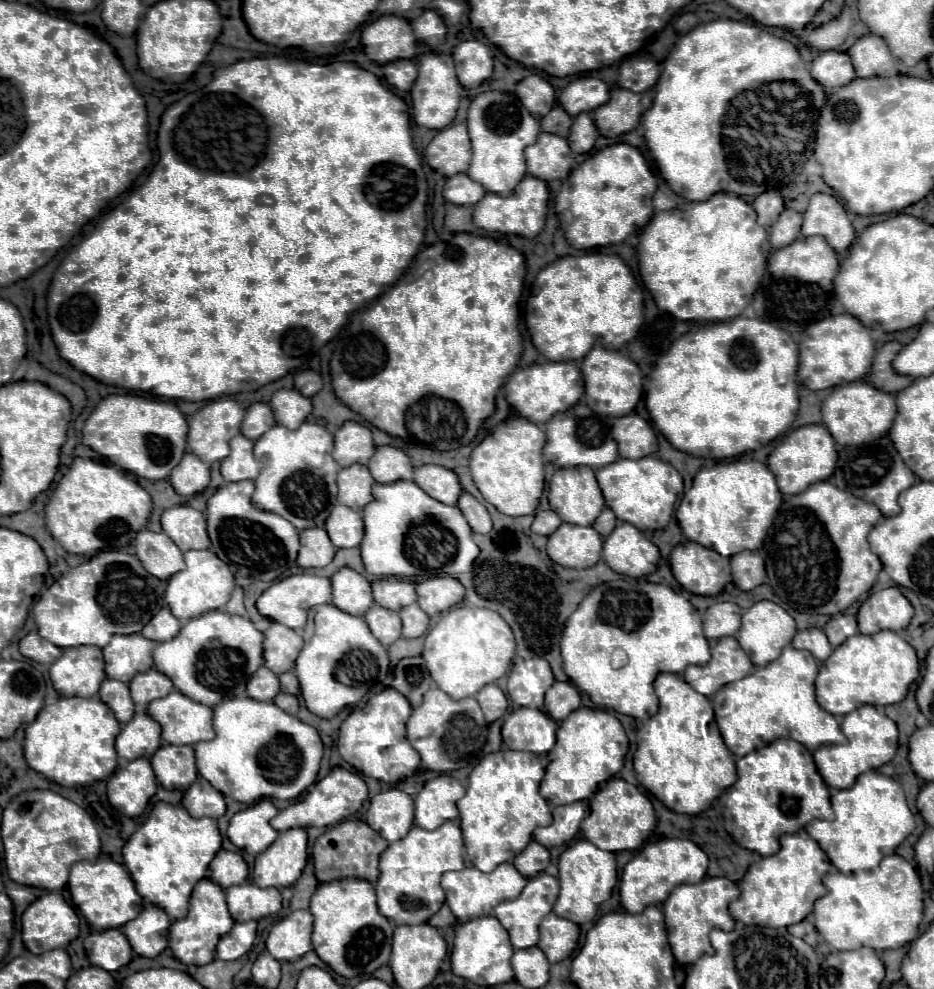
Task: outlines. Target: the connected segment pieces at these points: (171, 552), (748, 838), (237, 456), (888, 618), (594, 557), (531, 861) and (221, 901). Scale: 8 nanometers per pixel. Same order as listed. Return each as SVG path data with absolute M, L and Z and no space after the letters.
M141 530L135 536L133 544L143 568L147 568L147 572L159 580L169 580L175 572L181 572L185 568L183 552L167 534Z
M781 738L775 740L743 758L737 760L737 782L721 795L713 807L724 819L725 830L733 837L734 841L753 852L759 852L761 856L771 856L779 852L779 836L787 832L799 832L807 822L819 818L819 820L833 820L835 814L831 812L831 802L829 802L829 788L825 786L823 778L819 776L811 752L791 740L791 738Z
M243 434L231 440L231 454L221 462L221 474L227 482L241 482L241 480L255 480L259 476L259 464L253 456L253 440L247 440Z
M897 586L871 594L857 612L861 634L875 634L879 630L905 630L913 618L913 606Z
M561 524L547 542L547 554L565 568L591 568L601 558L603 540L595 528Z
M533 840L519 856L515 856L513 864L525 878L533 878L549 866L549 850Z
M199 880L199 884L193 888L191 900L189 900L189 914L183 920L175 920L169 928L169 948L173 950L175 958L183 964L209 964L215 958L215 946L223 934L227 934L233 928L231 914L227 912L225 904L225 890L219 888L213 880Z

